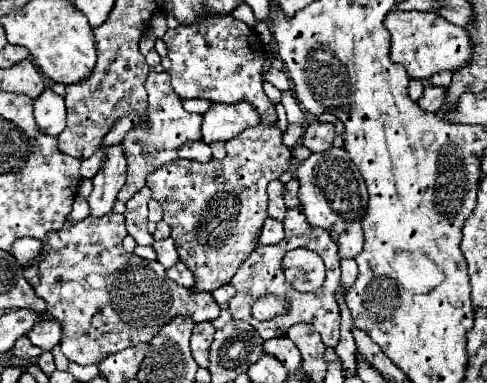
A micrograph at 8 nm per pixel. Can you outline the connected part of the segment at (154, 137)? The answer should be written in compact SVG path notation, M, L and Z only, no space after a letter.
M150 72L148 80L145 82L145 88L148 95L148 112L146 112L146 122L150 124L150 130L146 130L146 126L134 126L124 142L124 154L128 160L128 176L126 176L126 184L124 188L118 192L118 200L120 202L128 202L140 188L146 186L146 176L150 172L154 172L156 168L160 168L162 164L170 164L174 162L178 156L178 148L184 142L190 140L202 140L200 134L200 124L202 124L202 116L200 114L190 114L182 108L182 100L174 94L172 86L170 86L170 74L168 72Z

